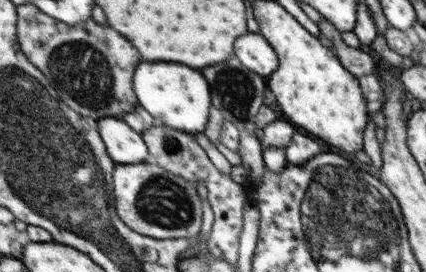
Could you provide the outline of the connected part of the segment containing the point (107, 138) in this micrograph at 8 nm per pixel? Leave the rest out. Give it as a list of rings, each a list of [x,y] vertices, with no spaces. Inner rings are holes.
[[[105,117],[97,120],[106,150],[121,164],[139,164],[151,160],[149,146],[137,131],[122,118]]]

